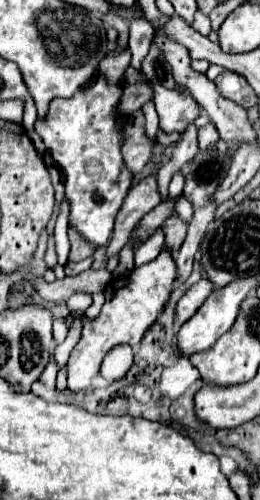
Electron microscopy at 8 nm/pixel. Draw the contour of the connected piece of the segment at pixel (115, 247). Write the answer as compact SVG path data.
M154 172L146 178L142 178L124 198L120 212L116 214L116 226L114 226L112 240L106 248L106 254L108 256L118 254L130 240L130 232L140 222L140 218L144 214L148 214L152 208L156 208L160 202L162 202L162 196L158 192L158 180L156 180L156 172Z

